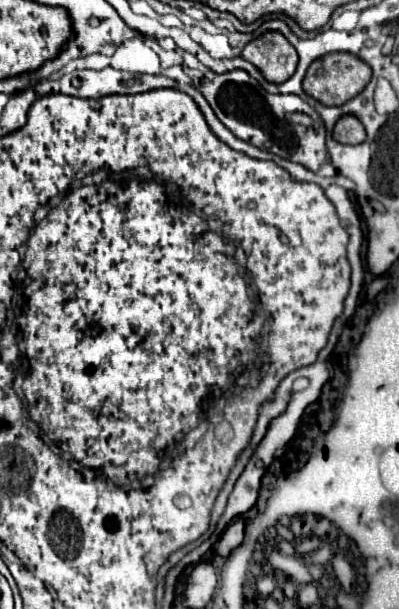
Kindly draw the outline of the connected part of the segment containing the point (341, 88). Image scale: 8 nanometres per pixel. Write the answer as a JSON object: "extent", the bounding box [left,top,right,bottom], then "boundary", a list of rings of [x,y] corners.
{"extent":[304,52,372,106],"boundary":[[[334,52],[334,54],[322,56],[310,64],[306,78],[304,78],[304,92],[326,106],[340,106],[340,104],[348,102],[350,98],[358,96],[352,92],[362,92],[366,88],[366,84],[370,82],[370,78],[372,78],[372,68],[364,60],[360,60],[358,56],[354,56],[350,52]]]}

